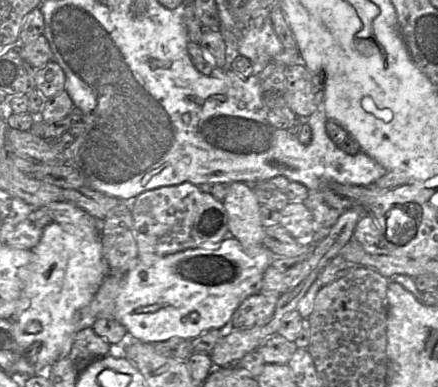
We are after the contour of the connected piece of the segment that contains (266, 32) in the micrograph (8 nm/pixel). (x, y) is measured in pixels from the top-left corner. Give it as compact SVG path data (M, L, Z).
M269 16L261 28L244 28L244 33L239 41L238 53L248 58L260 73L272 58L284 49L278 38Z

